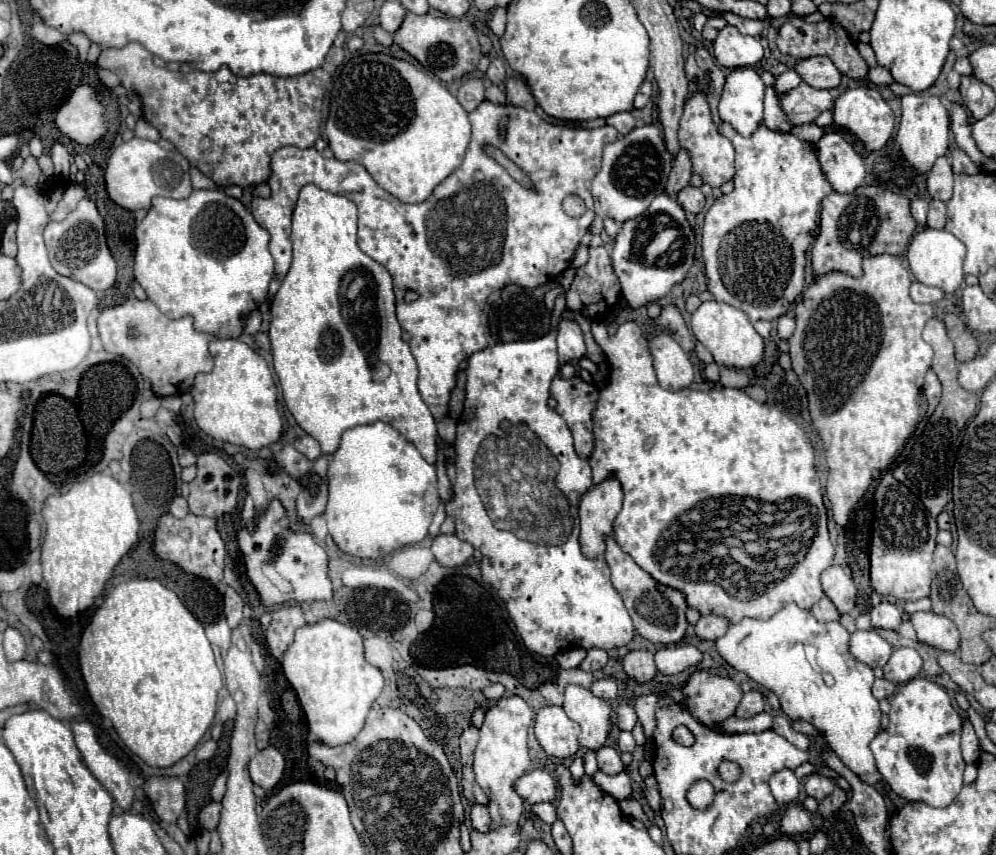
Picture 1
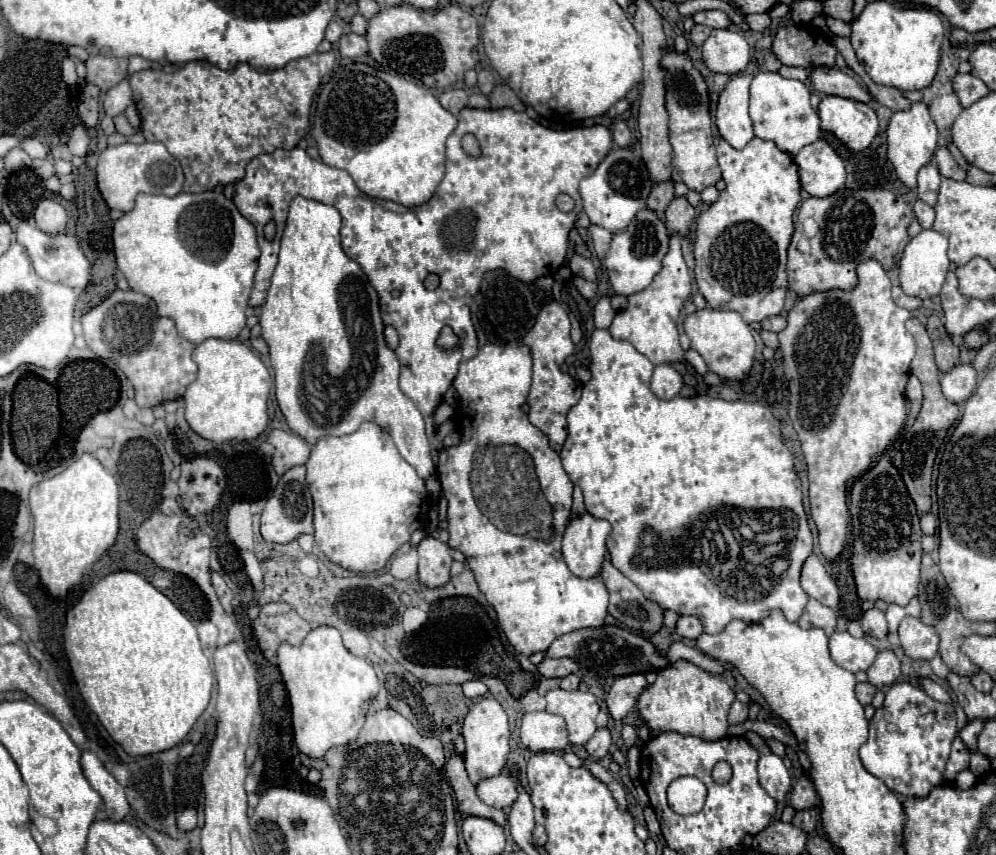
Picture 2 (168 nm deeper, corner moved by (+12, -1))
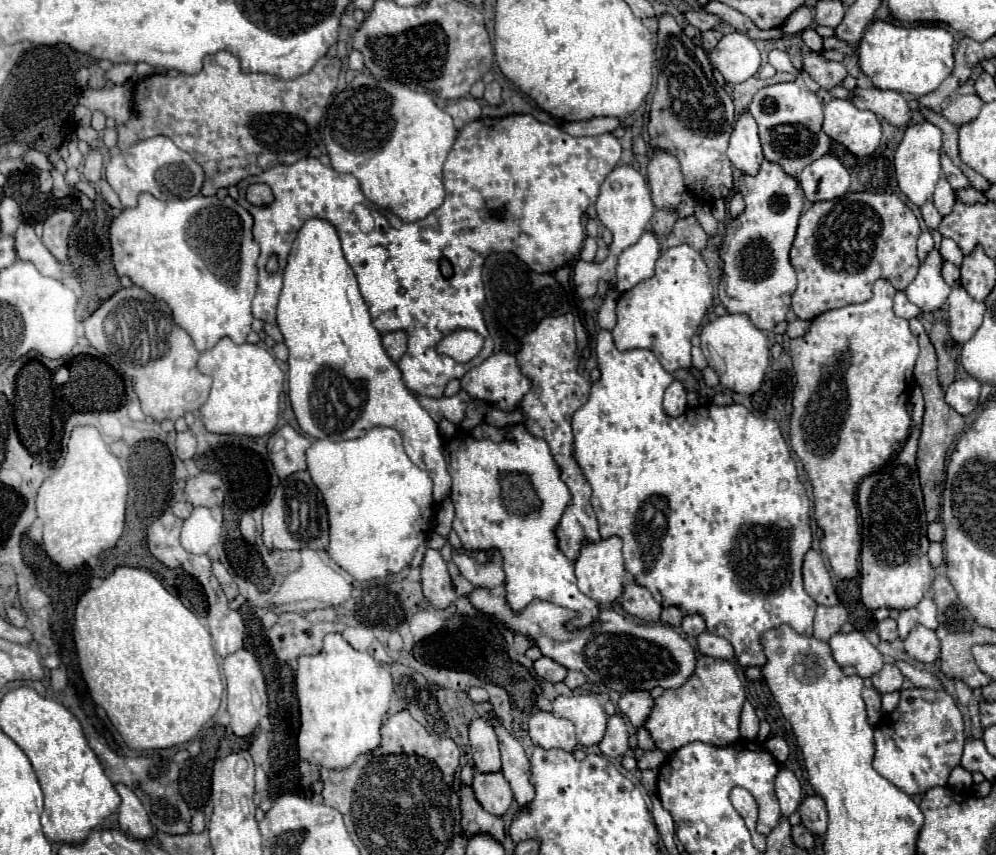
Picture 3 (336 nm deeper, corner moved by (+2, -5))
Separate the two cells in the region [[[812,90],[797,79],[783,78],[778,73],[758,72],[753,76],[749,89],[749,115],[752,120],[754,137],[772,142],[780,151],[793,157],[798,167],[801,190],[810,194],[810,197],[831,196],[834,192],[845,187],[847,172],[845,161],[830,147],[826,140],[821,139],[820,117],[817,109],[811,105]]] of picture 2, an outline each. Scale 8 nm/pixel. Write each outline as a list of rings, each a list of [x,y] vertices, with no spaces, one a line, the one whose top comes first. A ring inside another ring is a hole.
[[[758,72],[749,89],[749,115],[754,137],[772,142],[790,157],[821,139],[821,120],[817,109],[811,105],[811,94],[812,90],[800,80],[783,78],[778,73]]]
[[[818,139],[809,146],[801,148],[793,159],[794,164],[798,167],[801,190],[808,192],[810,197],[831,196],[840,188],[845,187],[847,177],[845,161],[838,156],[838,153],[830,147],[826,140]]]

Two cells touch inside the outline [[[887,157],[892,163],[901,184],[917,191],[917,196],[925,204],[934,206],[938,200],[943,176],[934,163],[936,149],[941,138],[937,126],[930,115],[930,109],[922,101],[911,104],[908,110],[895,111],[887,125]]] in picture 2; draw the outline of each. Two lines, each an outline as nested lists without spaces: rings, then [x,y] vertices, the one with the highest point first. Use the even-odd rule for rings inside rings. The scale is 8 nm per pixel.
[[[922,101],[911,104],[908,110],[895,111],[887,125],[887,157],[892,163],[896,176],[908,189],[917,189],[917,174],[930,161],[934,161],[941,138],[937,126],[930,115],[930,109]]]
[[[934,161],[925,164],[917,174],[916,191],[919,199],[933,207],[938,200],[942,178],[943,176],[940,175],[940,171]]]

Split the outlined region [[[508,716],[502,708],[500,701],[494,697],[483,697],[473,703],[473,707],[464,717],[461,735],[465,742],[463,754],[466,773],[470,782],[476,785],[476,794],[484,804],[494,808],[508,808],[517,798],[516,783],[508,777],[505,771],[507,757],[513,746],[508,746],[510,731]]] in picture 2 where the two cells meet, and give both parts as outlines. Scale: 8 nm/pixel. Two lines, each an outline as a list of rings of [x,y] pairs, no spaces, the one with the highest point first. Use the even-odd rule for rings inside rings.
[[[483,697],[473,703],[473,707],[464,717],[461,735],[465,742],[463,754],[466,773],[472,784],[477,785],[485,778],[498,776],[506,766],[507,757],[513,746],[508,746],[508,736],[513,736],[510,731],[508,716],[502,708],[500,701],[494,697]]]
[[[503,770],[498,776],[481,780],[476,785],[476,794],[484,804],[494,808],[508,808],[517,798],[516,783]]]

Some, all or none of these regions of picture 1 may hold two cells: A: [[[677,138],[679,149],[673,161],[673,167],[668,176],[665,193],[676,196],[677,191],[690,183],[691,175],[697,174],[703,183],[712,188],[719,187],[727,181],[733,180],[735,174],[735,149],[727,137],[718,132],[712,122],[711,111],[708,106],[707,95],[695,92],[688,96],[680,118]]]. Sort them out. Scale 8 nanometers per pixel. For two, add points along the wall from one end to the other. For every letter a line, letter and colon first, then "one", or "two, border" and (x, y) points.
A: two, border (681, 148), (683, 147), (688, 152), (693, 173)

